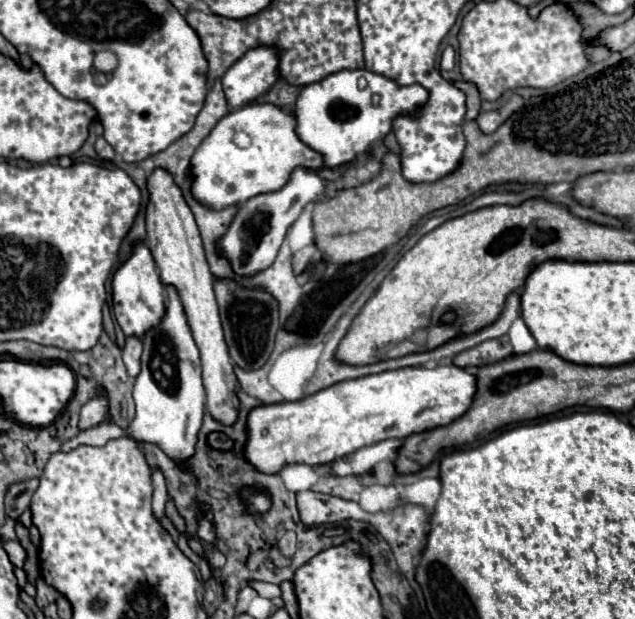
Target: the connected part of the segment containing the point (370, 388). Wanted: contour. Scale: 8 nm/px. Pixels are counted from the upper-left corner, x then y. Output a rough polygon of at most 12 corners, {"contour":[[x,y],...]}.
{"contour":[[453,363],[349,379],[249,413],[263,473],[449,425]]}

